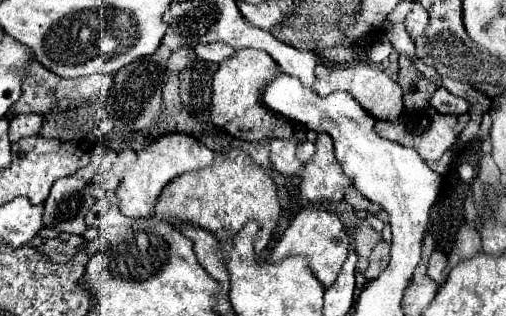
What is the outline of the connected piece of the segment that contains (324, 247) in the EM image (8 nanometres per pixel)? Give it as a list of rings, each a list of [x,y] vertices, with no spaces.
[[[313,204],[303,208],[291,220],[291,224],[287,226],[287,230],[283,232],[281,240],[277,242],[277,246],[273,248],[273,252],[269,254],[267,260],[269,262],[281,262],[283,258],[299,256],[299,254],[309,260],[313,274],[321,280],[321,284],[325,288],[329,288],[335,282],[335,278],[337,278],[337,274],[339,274],[347,254],[349,254],[349,236],[347,236],[345,228],[343,228],[343,224],[335,212],[329,212],[323,206],[315,208]]]

